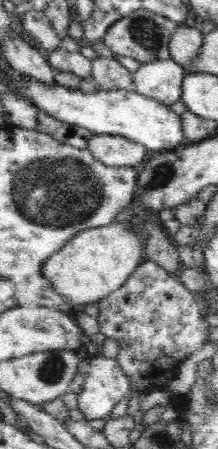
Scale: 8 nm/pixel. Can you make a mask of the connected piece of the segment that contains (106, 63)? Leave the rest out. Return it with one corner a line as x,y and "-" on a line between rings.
99,57
93,61
93,77
101,91
133,91
133,73
113,57

